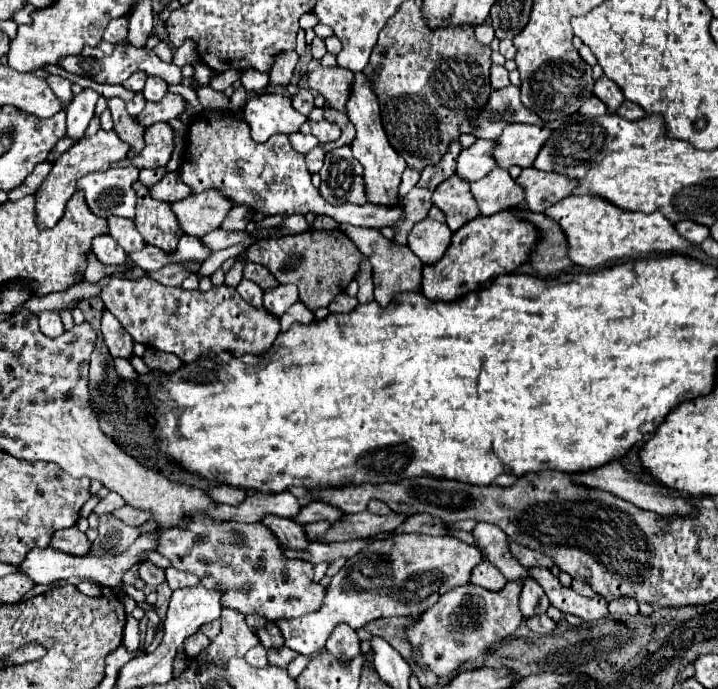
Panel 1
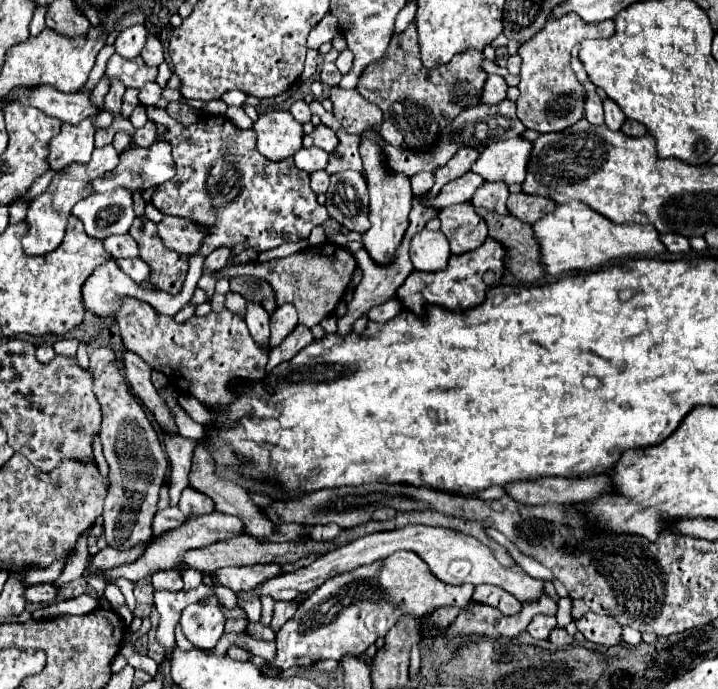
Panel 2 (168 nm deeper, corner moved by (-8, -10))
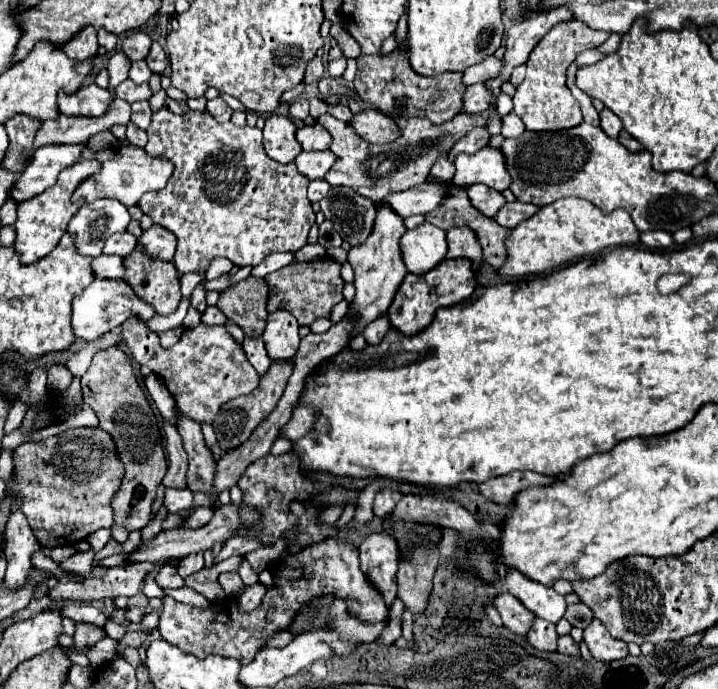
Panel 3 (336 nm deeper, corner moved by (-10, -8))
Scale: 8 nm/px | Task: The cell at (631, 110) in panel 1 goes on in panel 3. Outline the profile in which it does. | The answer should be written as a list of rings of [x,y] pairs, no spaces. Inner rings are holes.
[[[620,132],[620,136],[618,136],[618,142],[628,150],[628,152],[640,152],[642,150],[642,146],[628,134],[628,132]]]

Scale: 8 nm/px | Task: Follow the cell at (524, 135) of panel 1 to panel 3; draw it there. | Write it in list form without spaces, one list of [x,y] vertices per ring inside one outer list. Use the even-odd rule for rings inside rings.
[[[486,146],[476,154],[458,154],[454,158],[454,166],[456,174],[452,184],[458,188],[486,184],[498,192],[504,192],[510,186],[510,174],[506,172],[506,164],[498,148]]]

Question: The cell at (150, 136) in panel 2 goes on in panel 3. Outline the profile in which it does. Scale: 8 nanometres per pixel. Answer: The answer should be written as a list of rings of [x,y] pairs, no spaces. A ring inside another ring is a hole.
[[[132,122],[126,126],[126,138],[130,140],[130,144],[138,146],[138,148],[144,148],[146,146],[146,132],[136,128]]]

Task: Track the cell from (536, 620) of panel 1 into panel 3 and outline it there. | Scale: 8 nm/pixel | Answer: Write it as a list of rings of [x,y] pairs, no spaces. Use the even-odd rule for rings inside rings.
[[[560,636],[560,640],[558,640],[558,652],[568,654],[568,656],[580,656],[580,648],[572,640],[572,636]]]

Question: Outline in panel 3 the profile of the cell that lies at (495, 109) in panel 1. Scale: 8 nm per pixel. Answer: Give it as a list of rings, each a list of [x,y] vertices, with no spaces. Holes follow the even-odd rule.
[[[496,110],[474,114],[474,116],[454,116],[454,120],[442,122],[438,126],[426,118],[408,118],[408,124],[402,130],[402,136],[398,140],[394,140],[390,144],[382,144],[382,146],[366,144],[354,132],[354,128],[350,128],[350,124],[340,122],[330,114],[322,114],[318,118],[318,124],[330,132],[330,136],[332,136],[330,152],[334,152],[334,156],[336,156],[334,168],[330,168],[330,172],[324,176],[324,180],[330,186],[348,186],[348,188],[356,190],[360,196],[370,198],[374,204],[378,204],[378,200],[382,200],[382,196],[422,184],[426,180],[426,176],[430,174],[430,166],[434,164],[434,160],[442,154],[448,154],[452,144],[458,138],[462,138],[466,132],[470,132],[470,128],[476,128],[478,124],[486,124],[486,128],[490,128],[492,136],[500,134],[502,118]]]

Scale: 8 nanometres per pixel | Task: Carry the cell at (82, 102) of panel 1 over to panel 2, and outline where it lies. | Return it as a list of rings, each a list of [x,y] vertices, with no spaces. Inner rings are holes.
[[[86,118],[76,126],[62,124],[60,134],[52,138],[50,166],[54,170],[62,170],[72,162],[86,164],[94,150],[94,134],[96,134],[96,128],[92,124],[92,118]]]

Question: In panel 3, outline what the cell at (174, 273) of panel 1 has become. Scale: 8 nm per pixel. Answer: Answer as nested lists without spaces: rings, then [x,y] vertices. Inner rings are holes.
[[[318,258],[312,262],[292,262],[286,268],[280,268],[266,276],[266,282],[270,286],[270,298],[268,298],[268,312],[276,310],[288,310],[294,314],[300,326],[310,326],[316,318],[330,318],[332,308],[344,298],[342,286],[344,280],[340,278],[340,264],[332,258]]]

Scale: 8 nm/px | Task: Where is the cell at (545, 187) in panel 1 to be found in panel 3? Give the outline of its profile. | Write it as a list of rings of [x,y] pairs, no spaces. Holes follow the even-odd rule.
[[[516,200],[516,202],[504,204],[504,206],[496,212],[494,220],[496,220],[500,226],[512,230],[512,228],[516,228],[522,220],[530,218],[532,214],[536,214],[536,206],[534,206],[534,204],[522,204],[522,202]]]

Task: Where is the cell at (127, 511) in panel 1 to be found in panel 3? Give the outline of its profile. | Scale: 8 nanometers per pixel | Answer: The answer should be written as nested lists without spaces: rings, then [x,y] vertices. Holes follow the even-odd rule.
[[[198,508],[190,514],[190,520],[186,520],[186,528],[202,528],[210,522],[214,510],[212,508]]]

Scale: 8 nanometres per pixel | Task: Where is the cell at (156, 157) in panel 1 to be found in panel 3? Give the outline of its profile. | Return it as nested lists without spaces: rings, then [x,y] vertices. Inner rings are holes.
[[[108,146],[98,152],[84,148],[82,158],[88,158],[88,160],[94,158],[102,164],[102,168],[96,174],[88,176],[72,194],[74,202],[82,198],[86,204],[100,200],[100,198],[114,198],[128,208],[136,206],[136,202],[140,200],[142,194],[152,192],[152,190],[162,190],[174,170],[174,166],[168,160],[154,160],[154,158],[146,156],[144,148],[134,148],[134,146]]]

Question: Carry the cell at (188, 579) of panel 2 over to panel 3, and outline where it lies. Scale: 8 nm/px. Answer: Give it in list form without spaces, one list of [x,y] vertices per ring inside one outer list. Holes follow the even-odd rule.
[[[198,552],[198,554],[188,554],[188,556],[184,556],[184,558],[178,560],[178,574],[180,574],[182,578],[186,578],[186,576],[190,576],[190,574],[202,570],[202,568],[204,568],[202,552]]]

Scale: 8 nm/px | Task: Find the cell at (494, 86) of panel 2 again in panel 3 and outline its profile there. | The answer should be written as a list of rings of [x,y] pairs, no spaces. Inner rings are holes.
[[[474,84],[470,88],[466,88],[464,96],[462,96],[462,110],[464,114],[478,114],[484,112],[490,106],[490,92],[486,92],[486,88],[482,88],[482,84]]]

